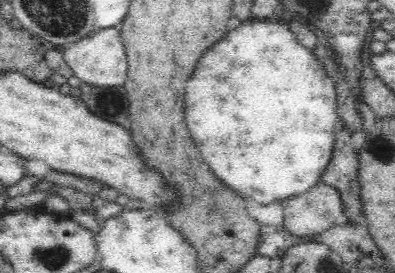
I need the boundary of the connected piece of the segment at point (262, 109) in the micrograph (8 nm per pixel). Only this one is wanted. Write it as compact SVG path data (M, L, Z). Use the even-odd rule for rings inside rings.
M281 16L270 20L251 18L240 23L238 27L229 29L217 42L214 42L214 47L210 47L202 55L202 59L198 59L194 73L186 81L184 103L187 130L194 140L200 157L210 166L220 181L223 181L226 186L243 198L252 198L254 201L266 205L276 200L282 201L300 195L320 181L322 172L332 157L336 126L339 123L335 84L327 75L323 63L318 61L312 50L298 42L293 31L284 23Z

